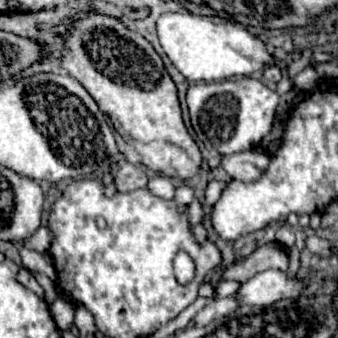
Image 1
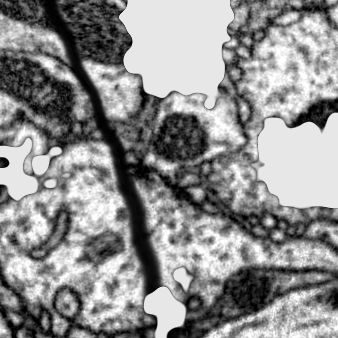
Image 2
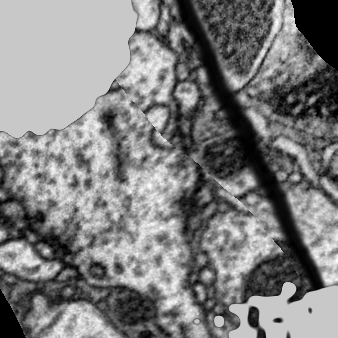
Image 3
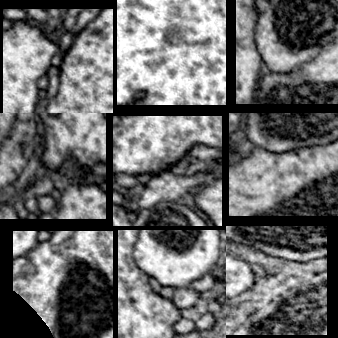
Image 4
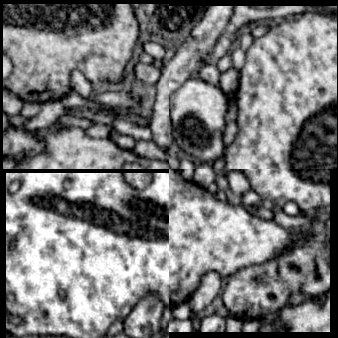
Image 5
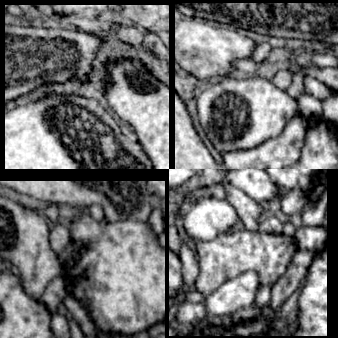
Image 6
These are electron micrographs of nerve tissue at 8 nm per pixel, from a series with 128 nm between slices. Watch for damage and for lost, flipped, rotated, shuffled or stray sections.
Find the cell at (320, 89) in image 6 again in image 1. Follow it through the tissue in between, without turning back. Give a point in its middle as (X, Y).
(307, 80)

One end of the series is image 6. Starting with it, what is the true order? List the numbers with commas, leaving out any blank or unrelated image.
6, 1, 4, 2, 3, 5

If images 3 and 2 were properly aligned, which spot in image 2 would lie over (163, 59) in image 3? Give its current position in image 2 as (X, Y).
(86, 132)

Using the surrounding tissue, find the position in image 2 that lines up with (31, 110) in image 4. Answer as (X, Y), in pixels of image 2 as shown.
(210, 328)

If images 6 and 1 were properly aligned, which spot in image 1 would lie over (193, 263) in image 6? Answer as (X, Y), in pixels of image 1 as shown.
(201, 270)

